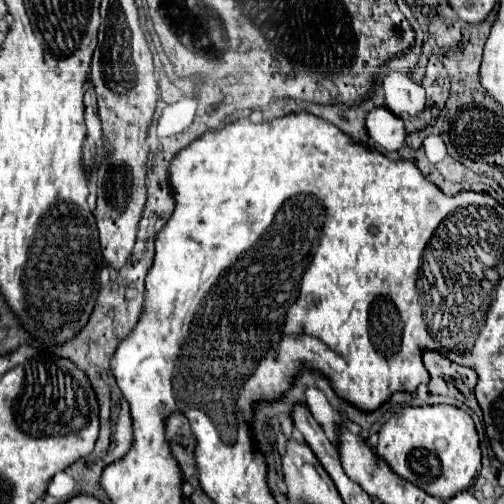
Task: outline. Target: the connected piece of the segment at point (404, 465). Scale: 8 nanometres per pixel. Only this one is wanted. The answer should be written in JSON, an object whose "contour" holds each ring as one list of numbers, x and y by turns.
{"contour":[[446,404,410,406,394,414,378,434,376,454,386,460,400,478,410,480,440,500,450,500,458,492,468,490,482,468,474,420,464,410]]}

